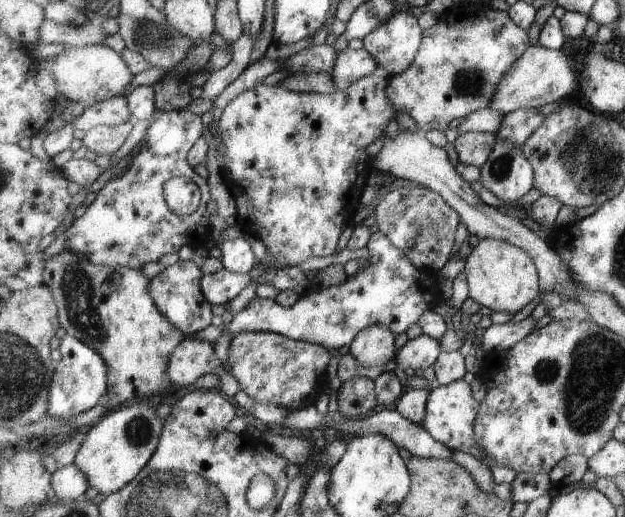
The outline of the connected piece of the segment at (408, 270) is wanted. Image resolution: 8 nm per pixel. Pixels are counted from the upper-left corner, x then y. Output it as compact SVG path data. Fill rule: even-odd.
M380 231L372 235L366 248L370 255L369 266L361 269L355 277L347 277L341 285L311 291L293 306L283 306L277 301L256 297L251 305L235 315L231 323L220 327L211 325L188 337L217 345L225 335L235 339L241 333L269 332L338 350L345 345L351 346L357 335L372 327L373 322L385 324L395 335L406 334L411 325L420 323L425 311L432 310L441 301L435 279L427 271L415 267L412 260Z

